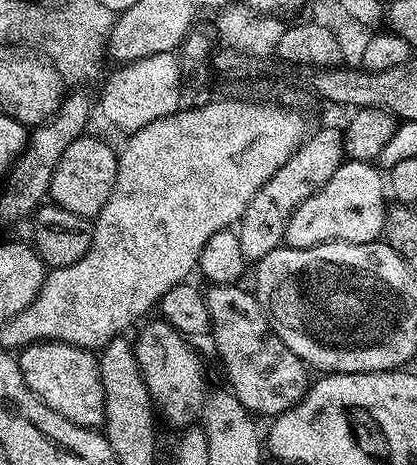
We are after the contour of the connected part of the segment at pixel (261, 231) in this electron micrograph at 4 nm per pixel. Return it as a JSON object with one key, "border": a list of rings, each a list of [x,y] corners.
{"border":[[[325,127],[322,131],[310,134],[291,157],[287,157],[287,162],[275,172],[275,177],[251,197],[251,205],[243,213],[237,236],[239,246],[243,249],[243,257],[246,261],[256,261],[267,257],[276,247],[285,243],[285,230],[299,205],[307,201],[313,192],[318,190],[331,177],[335,177],[335,169],[339,169],[341,164],[346,162],[345,157],[345,137],[340,130],[333,127]]]}

